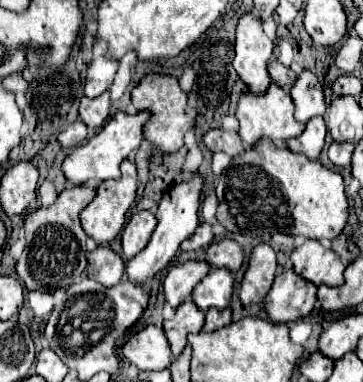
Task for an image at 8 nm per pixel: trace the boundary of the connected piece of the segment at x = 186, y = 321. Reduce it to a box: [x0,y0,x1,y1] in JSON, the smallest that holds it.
[164,300,204,356]

